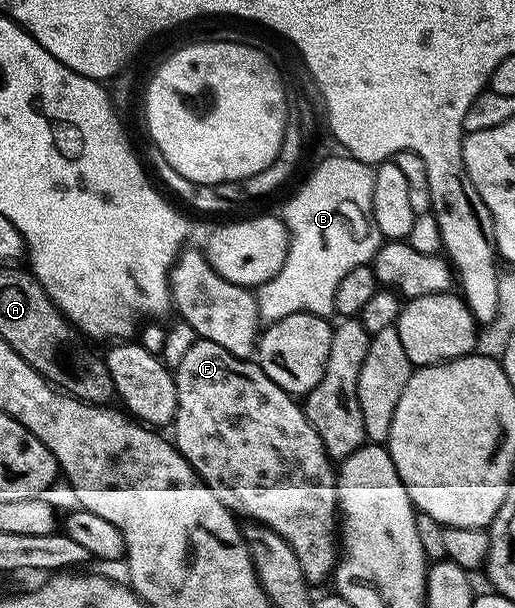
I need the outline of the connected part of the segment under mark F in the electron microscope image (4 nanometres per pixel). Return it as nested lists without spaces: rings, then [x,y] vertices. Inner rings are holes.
[[[195,338],[192,349],[188,349],[184,361],[180,361],[180,365],[173,368],[173,372],[178,408],[172,424],[172,432],[174,431],[172,442],[178,448],[178,452],[186,458],[188,465],[194,470],[194,474],[209,485],[212,493],[216,493],[216,497],[220,497],[222,504],[228,510],[233,511],[235,516],[247,515],[250,521],[255,524],[280,533],[280,537],[284,537],[284,541],[288,541],[288,545],[292,547],[292,553],[296,553],[296,561],[300,561],[300,569],[304,569],[304,577],[311,585],[318,585],[325,579],[327,582],[334,574],[336,560],[340,555],[339,548],[336,546],[336,512],[338,511],[336,467],[329,453],[324,449],[324,441],[320,441],[320,433],[316,433],[316,429],[312,429],[299,400],[284,389],[280,389],[280,385],[276,385],[276,381],[272,381],[272,377],[268,377],[268,373],[264,373],[264,369],[258,366],[253,358],[236,357],[228,349],[224,349],[224,345],[216,345],[216,341]]]

